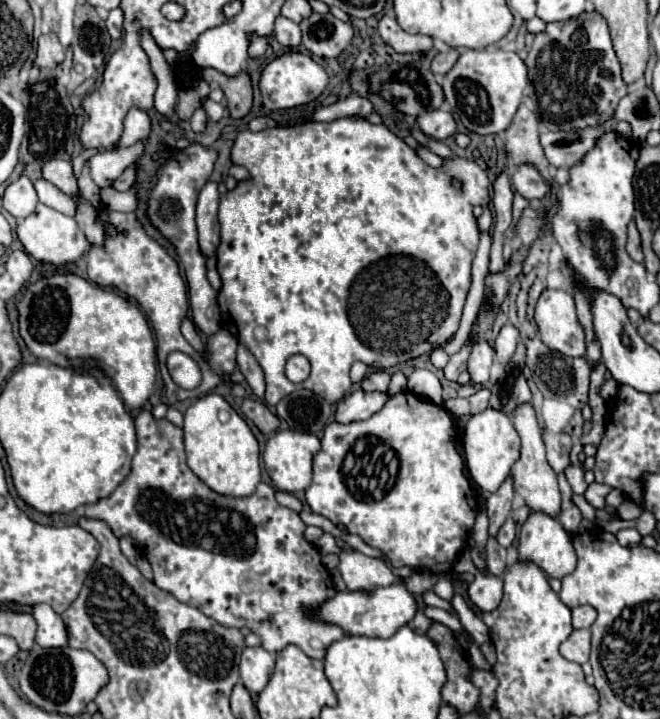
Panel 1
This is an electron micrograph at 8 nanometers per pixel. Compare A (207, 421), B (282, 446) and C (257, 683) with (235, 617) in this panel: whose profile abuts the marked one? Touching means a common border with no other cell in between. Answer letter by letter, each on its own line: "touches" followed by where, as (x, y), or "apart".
A: touches (204, 482)
B: touches (272, 484)
C: touches (266, 649)

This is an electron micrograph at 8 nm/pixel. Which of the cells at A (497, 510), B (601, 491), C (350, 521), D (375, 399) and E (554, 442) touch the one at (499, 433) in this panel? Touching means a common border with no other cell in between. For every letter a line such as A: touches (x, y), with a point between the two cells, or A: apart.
A: touches (499, 487)
B: apart
C: touches (463, 457)
D: apart
E: apart

